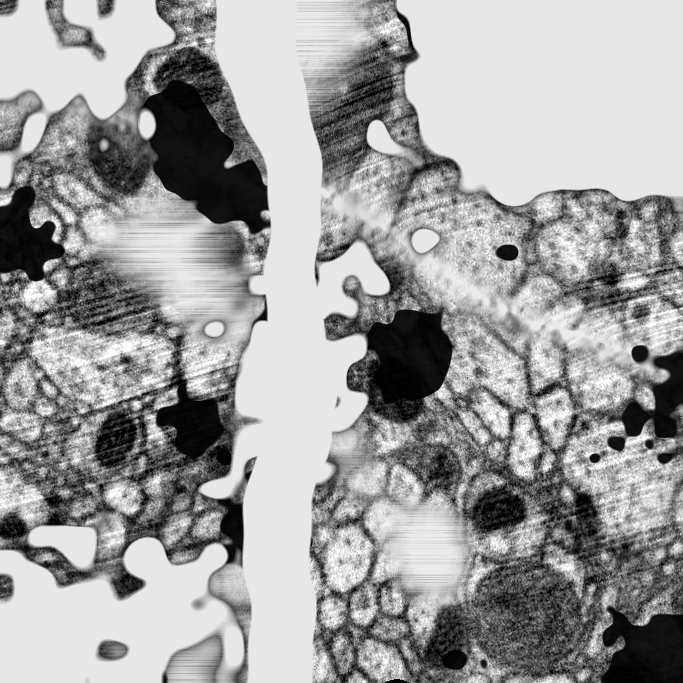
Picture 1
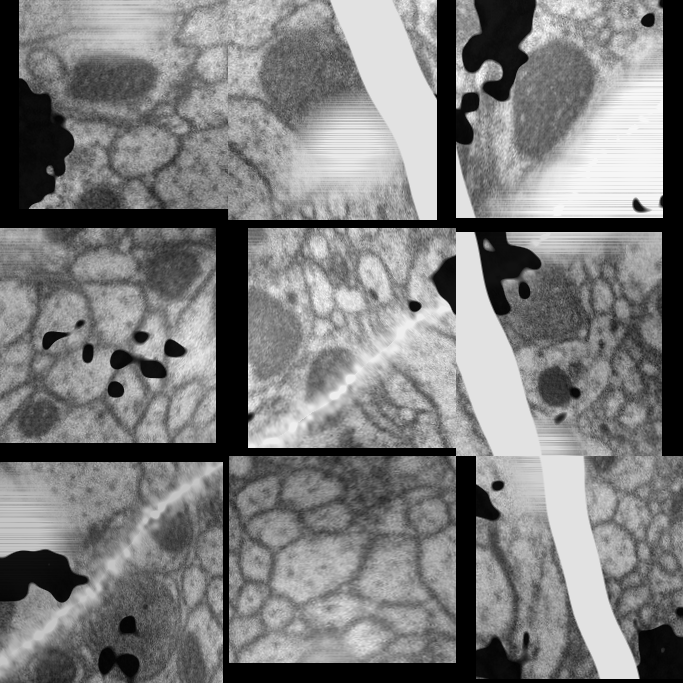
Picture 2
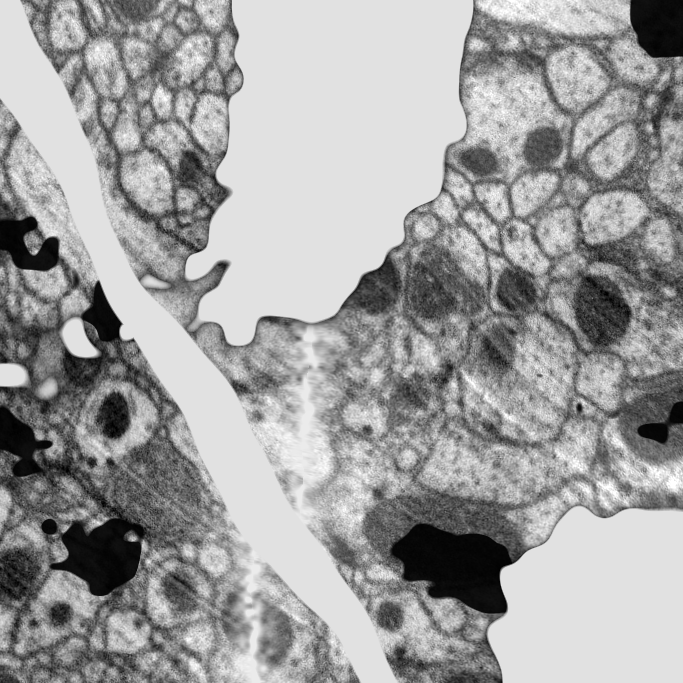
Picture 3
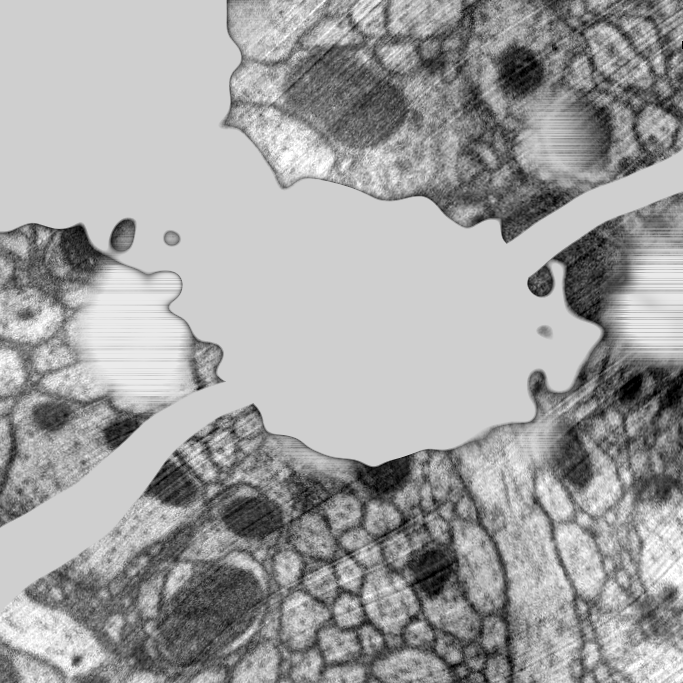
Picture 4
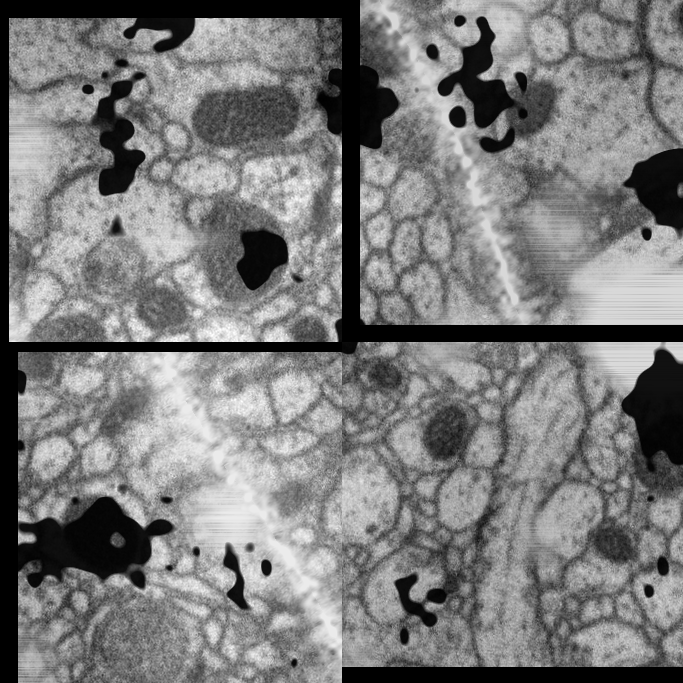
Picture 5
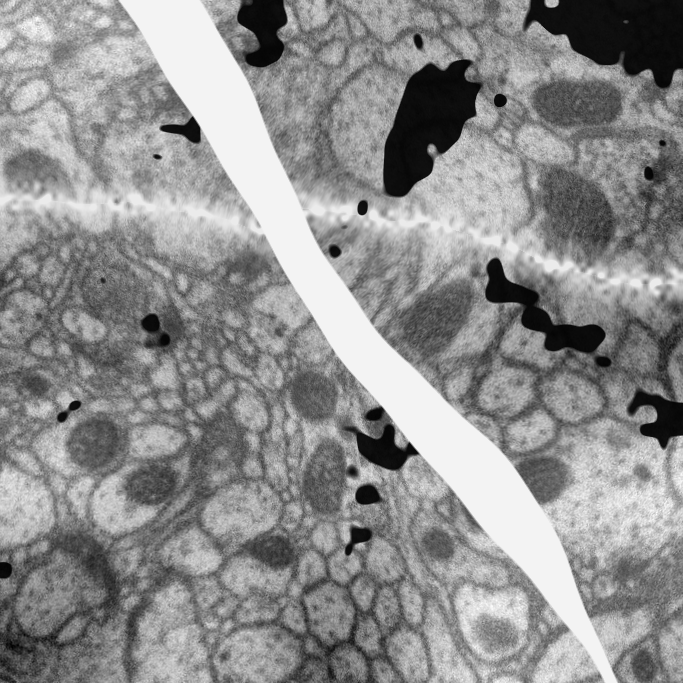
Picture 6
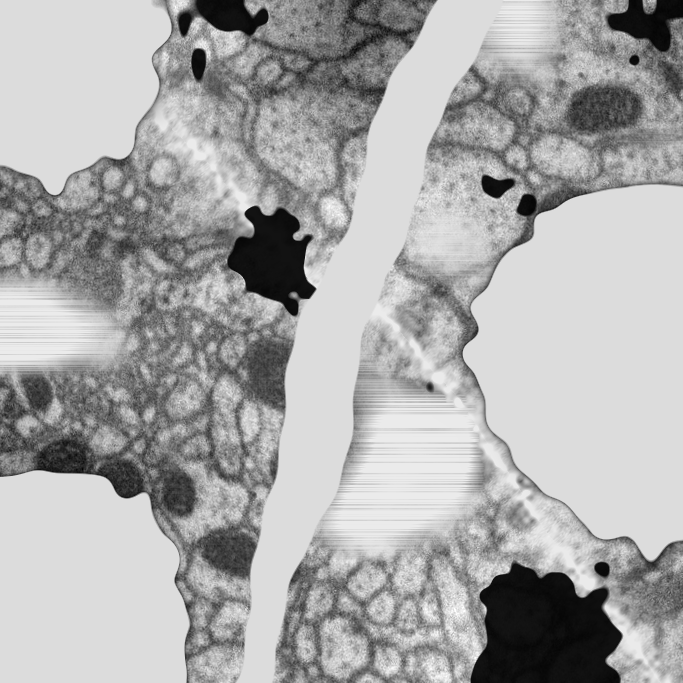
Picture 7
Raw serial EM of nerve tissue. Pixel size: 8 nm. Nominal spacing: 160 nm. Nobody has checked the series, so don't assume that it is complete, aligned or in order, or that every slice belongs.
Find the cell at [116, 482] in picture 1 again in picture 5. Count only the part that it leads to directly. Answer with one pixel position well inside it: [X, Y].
[485, 448]

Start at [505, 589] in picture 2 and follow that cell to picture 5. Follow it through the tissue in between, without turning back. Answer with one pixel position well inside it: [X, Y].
[564, 523]

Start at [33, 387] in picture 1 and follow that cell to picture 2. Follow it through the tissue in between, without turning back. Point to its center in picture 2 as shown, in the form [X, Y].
[633, 384]

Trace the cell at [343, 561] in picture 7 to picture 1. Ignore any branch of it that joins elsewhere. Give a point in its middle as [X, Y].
[369, 480]

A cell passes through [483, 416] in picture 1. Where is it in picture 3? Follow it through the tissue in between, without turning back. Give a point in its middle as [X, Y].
[445, 209]

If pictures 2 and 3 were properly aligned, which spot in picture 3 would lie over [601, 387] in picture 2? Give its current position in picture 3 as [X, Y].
[71, 446]

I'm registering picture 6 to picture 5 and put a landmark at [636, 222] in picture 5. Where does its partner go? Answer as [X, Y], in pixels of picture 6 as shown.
[626, 590]

